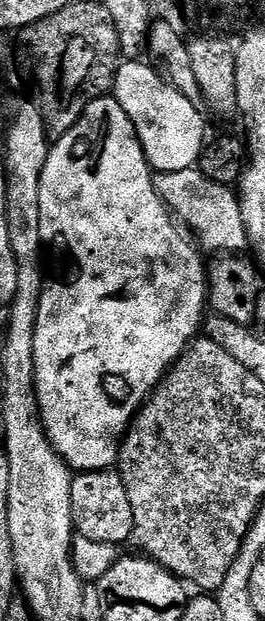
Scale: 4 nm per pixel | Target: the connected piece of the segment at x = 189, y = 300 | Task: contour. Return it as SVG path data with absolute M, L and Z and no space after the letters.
M109 94L102 100L91 101L83 108L77 124L52 141L47 166L43 166L39 182L39 234L42 245L47 249L47 279L41 289L37 307L33 384L37 387L37 405L41 407L41 424L53 443L53 449L65 459L74 473L99 472L116 465L121 454L122 439L129 431L129 425L137 411L145 403L149 393L164 380L173 363L193 343L202 327L203 317L207 312L207 268L204 263L201 265L202 253L181 237L182 229L177 229L176 226L178 227L174 217L165 207L165 201L157 193L155 173L149 167L149 159L145 157L141 140L135 135L133 124L123 106L119 106L119 102Z

